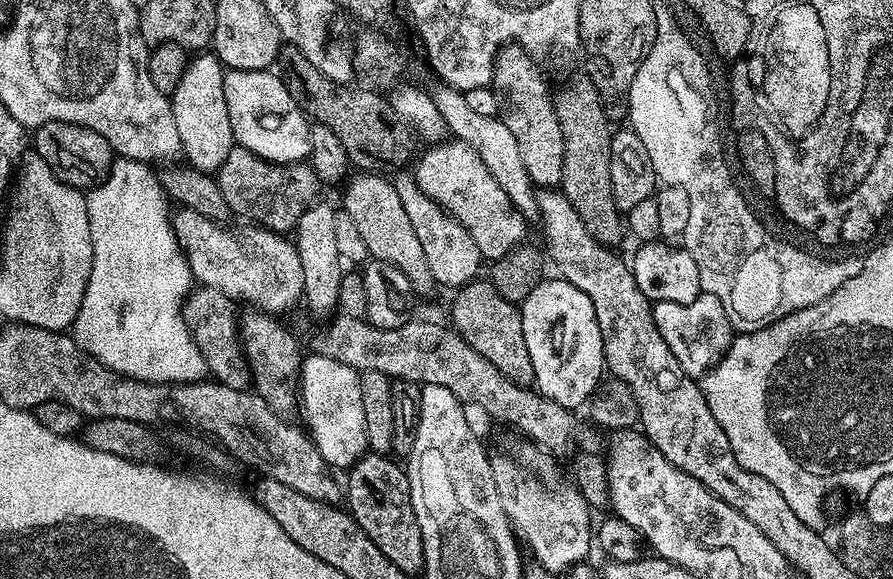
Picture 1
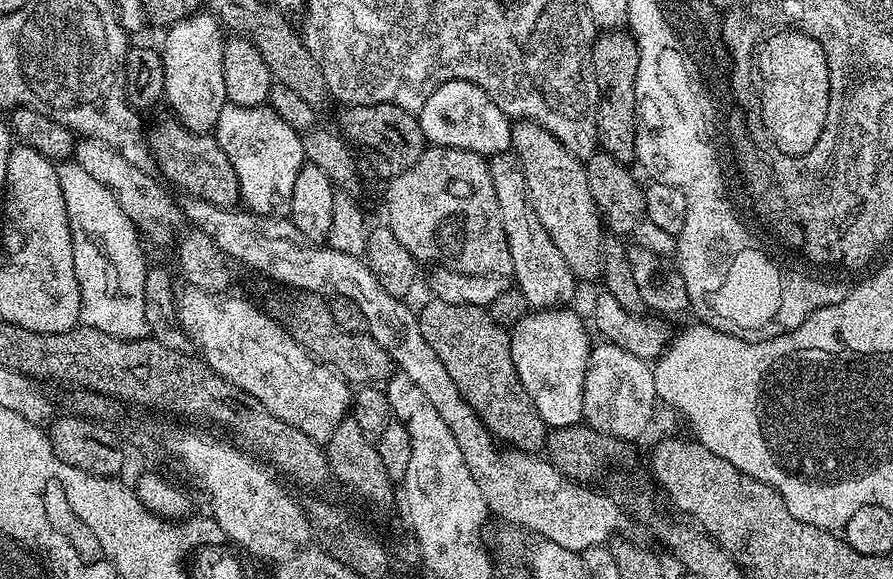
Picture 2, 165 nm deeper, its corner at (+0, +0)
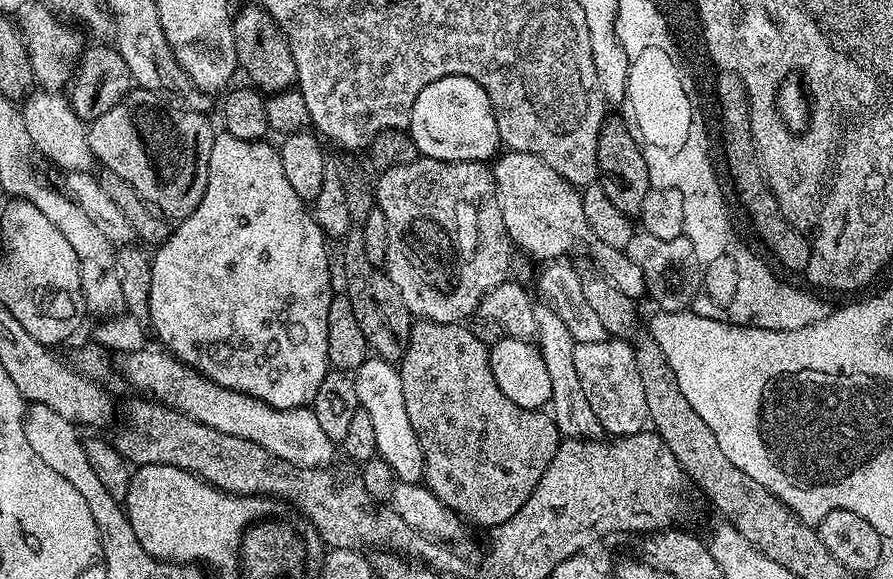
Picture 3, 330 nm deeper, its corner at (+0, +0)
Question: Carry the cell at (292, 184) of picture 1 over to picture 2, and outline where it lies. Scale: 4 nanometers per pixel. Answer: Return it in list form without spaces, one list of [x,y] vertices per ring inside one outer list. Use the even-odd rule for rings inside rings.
[[[175,118],[160,120],[147,129],[148,146],[155,163],[189,196],[196,196],[211,204],[232,206],[240,200],[240,187],[230,166],[230,158],[218,146],[215,135],[195,132]]]

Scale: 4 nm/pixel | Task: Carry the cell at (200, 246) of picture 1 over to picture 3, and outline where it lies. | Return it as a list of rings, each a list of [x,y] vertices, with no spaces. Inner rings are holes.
[[[36,90],[23,101],[22,111],[26,132],[30,134],[33,147],[52,164],[64,168],[65,173],[87,172],[94,164],[92,148],[88,145],[88,128],[79,120],[69,97],[60,92]]]

